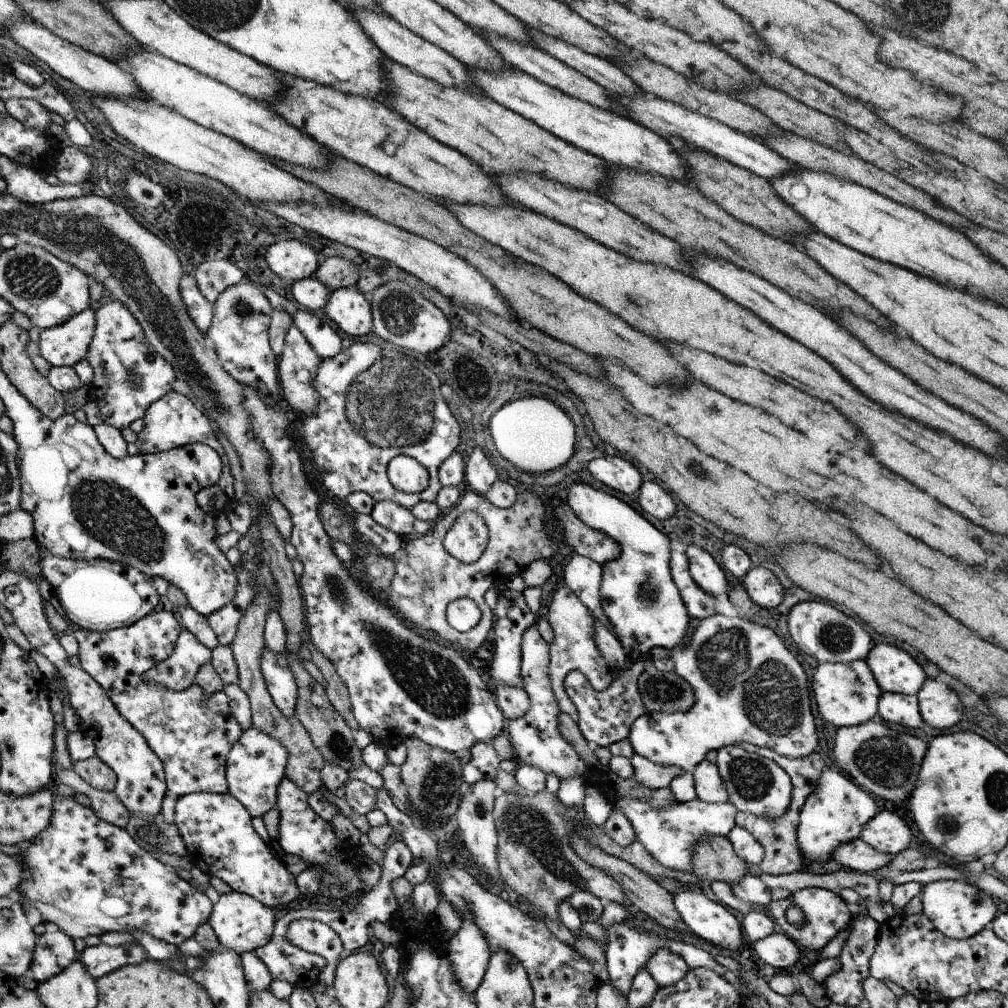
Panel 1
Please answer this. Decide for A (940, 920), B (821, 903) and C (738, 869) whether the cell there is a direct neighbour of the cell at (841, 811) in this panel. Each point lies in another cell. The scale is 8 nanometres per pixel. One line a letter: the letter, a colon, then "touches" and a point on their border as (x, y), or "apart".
A: apart
B: apart
C: apart

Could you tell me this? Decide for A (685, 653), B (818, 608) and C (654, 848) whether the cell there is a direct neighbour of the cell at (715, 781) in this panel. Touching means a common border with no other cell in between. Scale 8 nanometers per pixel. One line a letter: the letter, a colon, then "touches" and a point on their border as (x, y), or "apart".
A: touches (694, 777)
B: apart
C: touches (713, 802)

